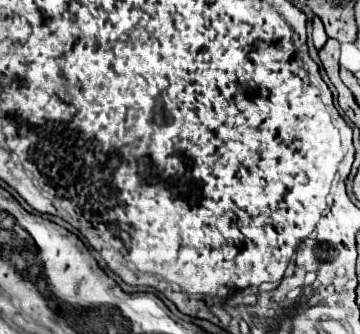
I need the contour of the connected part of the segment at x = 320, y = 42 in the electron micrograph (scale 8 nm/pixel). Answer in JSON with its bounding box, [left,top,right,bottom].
[312,16,328,50]

